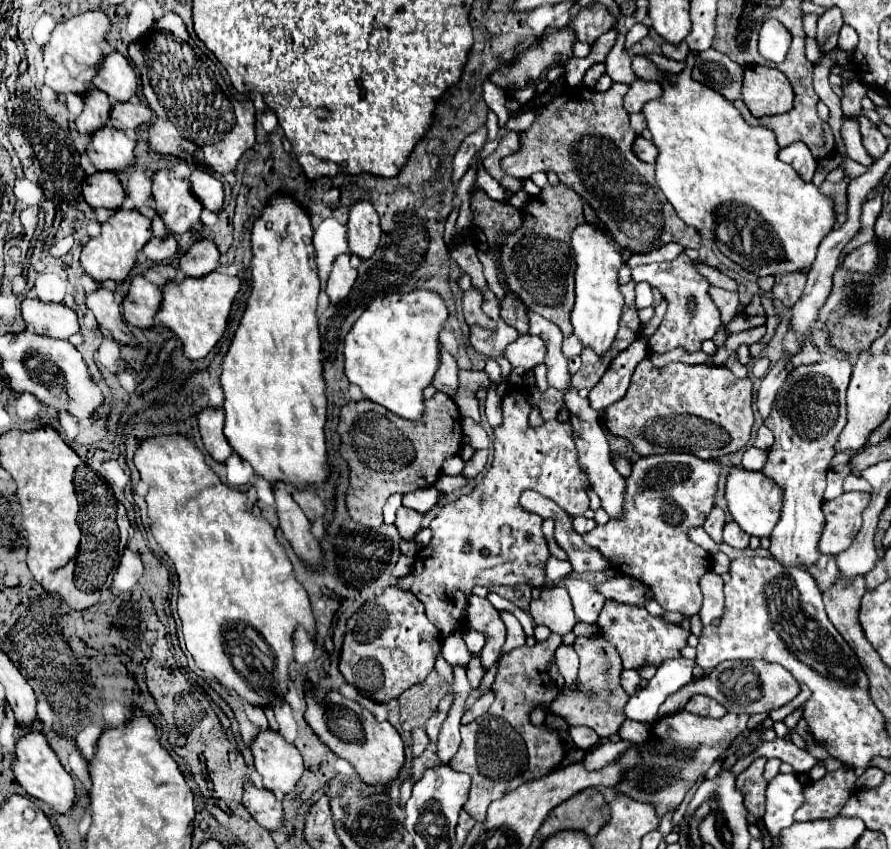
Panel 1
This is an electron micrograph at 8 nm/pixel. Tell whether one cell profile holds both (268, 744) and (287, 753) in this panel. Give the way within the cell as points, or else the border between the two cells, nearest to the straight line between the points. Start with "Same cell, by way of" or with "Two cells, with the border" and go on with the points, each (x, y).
Same cell, by way of (275, 755)

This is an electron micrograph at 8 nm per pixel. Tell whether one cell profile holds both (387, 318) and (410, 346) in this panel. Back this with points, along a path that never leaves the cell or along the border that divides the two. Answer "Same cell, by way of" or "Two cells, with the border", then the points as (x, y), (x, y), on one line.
Same cell, by way of (384, 321)

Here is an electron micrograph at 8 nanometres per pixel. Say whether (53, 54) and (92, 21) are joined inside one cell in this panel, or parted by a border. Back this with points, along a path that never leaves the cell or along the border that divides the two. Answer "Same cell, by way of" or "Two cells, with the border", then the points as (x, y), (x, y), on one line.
Same cell, by way of (72, 39)

